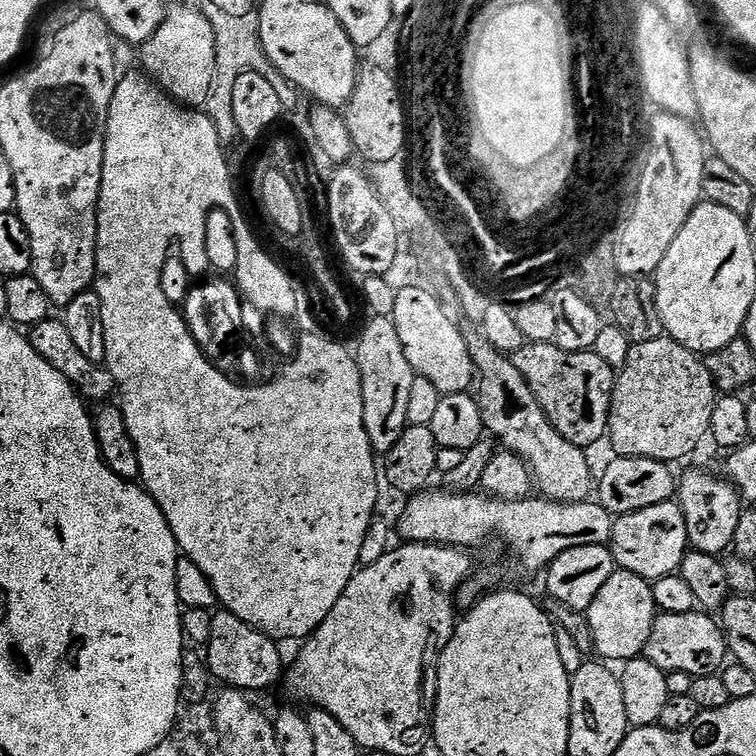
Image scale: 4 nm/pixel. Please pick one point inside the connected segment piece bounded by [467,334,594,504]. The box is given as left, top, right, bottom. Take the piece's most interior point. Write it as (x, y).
(510, 413)

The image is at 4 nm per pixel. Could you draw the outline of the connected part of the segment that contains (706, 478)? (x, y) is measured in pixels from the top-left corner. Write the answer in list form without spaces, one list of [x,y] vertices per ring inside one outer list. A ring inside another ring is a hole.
[[[688,472],[678,480],[678,503],[686,518],[689,545],[711,556],[720,556],[732,548],[734,530],[738,530],[742,511],[740,493],[723,475],[720,476],[712,472]]]

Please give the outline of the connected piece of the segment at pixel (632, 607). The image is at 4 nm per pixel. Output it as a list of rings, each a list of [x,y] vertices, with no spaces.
[[[617,570],[598,590],[598,598],[586,613],[589,622],[592,646],[601,661],[627,662],[637,659],[643,653],[646,642],[650,642],[650,630],[654,630],[654,622],[658,615],[658,609],[654,602],[652,585],[643,580],[638,574]]]

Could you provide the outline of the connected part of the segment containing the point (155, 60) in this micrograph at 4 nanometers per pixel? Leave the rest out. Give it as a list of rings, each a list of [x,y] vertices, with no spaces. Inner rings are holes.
[[[192,4],[167,5],[162,26],[139,49],[143,71],[177,104],[193,110],[207,102],[215,74],[215,42],[210,22]]]

